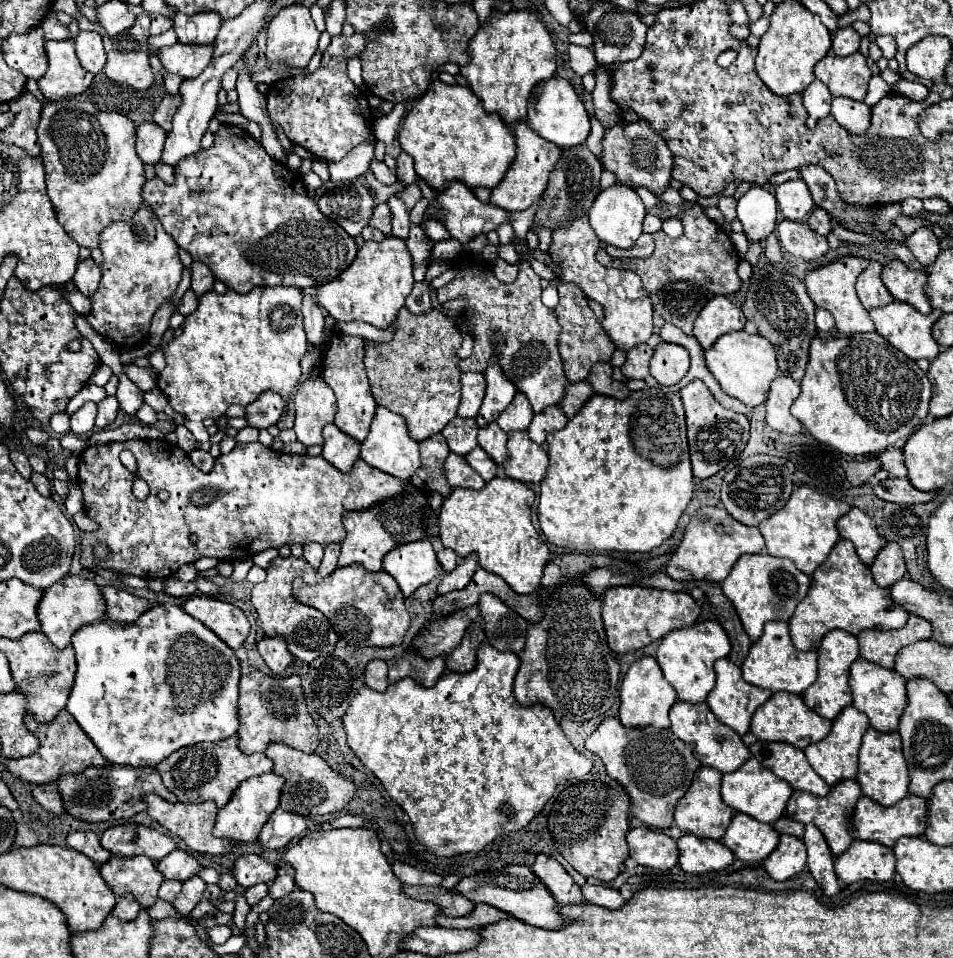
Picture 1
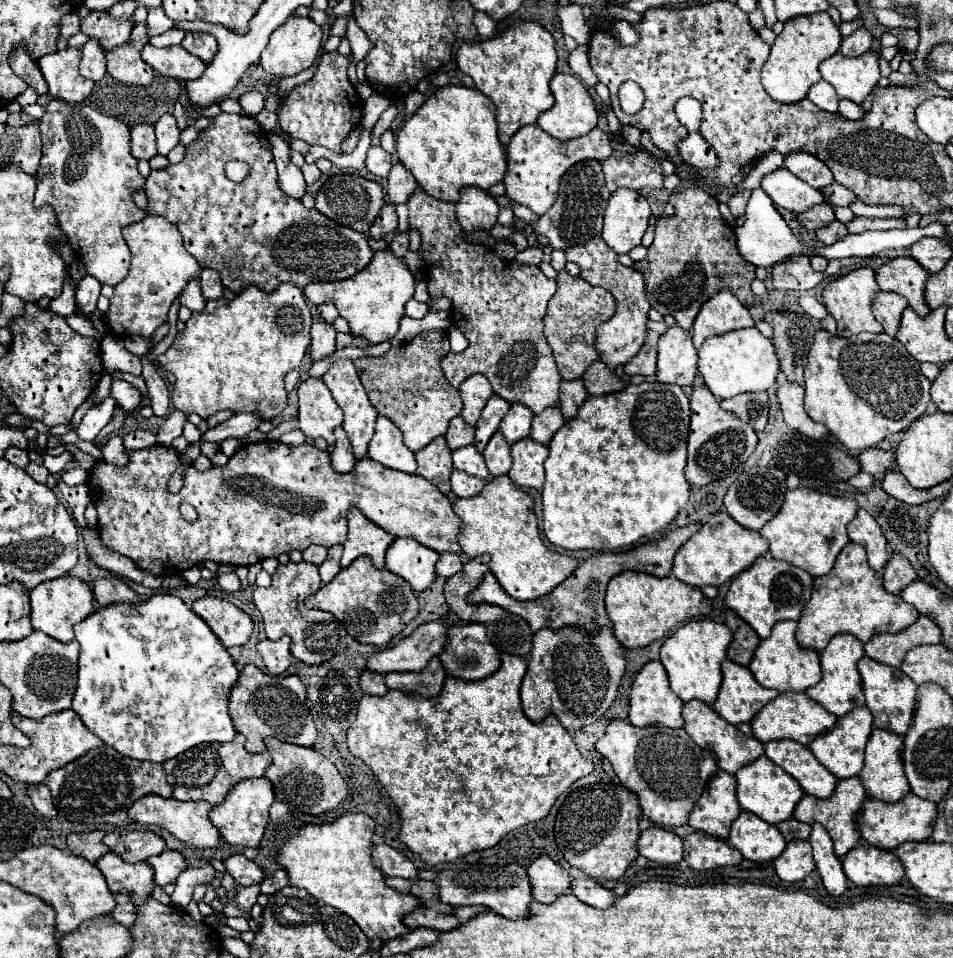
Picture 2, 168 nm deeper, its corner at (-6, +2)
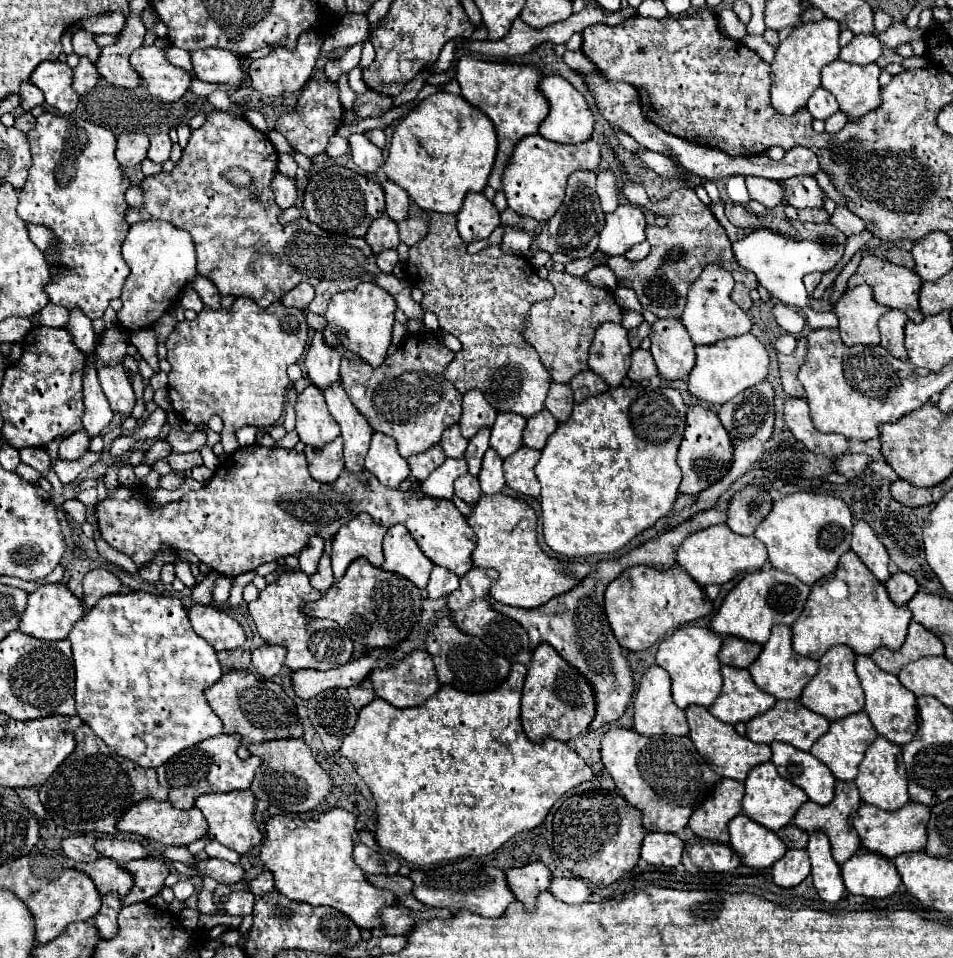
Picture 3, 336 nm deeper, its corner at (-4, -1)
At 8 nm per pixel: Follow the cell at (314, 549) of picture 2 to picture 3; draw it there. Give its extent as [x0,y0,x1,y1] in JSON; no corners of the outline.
[299,536,323,576]

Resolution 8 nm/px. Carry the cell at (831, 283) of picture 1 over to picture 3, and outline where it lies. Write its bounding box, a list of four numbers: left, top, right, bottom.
[833,284,889,346]

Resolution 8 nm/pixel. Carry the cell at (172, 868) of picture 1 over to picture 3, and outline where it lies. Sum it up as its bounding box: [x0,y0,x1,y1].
[121,858,169,906]

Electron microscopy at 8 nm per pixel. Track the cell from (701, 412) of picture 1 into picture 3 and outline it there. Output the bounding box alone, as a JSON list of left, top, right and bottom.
[677,406,733,494]

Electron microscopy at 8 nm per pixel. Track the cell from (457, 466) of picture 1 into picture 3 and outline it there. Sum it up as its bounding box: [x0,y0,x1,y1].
[455,474,481,504]

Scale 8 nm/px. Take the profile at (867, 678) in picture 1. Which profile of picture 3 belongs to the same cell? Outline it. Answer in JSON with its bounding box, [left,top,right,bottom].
[855,656,919,746]

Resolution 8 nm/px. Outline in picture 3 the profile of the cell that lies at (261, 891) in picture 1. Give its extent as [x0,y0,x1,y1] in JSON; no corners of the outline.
[223,890,255,916]

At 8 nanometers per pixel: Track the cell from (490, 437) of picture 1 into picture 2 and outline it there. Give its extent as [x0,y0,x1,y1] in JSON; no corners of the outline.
[483,431,511,477]

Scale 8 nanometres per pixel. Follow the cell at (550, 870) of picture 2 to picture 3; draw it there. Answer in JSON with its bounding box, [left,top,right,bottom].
[505,862,553,912]

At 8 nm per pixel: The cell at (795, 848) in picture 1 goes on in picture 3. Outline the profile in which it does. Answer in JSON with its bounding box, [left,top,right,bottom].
[773,850,809,888]

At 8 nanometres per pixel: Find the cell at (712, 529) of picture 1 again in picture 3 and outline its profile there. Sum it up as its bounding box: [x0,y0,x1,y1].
[677,524,767,586]

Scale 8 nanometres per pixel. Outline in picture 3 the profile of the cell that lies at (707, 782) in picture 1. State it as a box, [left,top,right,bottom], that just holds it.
[689,780,745,844]

